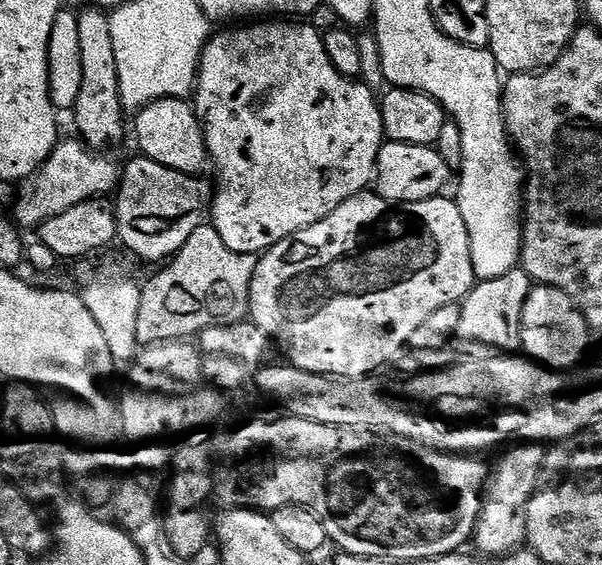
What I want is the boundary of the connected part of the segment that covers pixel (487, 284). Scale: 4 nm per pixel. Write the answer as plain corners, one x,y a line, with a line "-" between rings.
515,269
504,277
483,279
475,282
474,288
462,300
457,338
466,343
479,343
482,347
495,347
498,353
514,353
520,347
522,309
530,295
532,280
525,271

